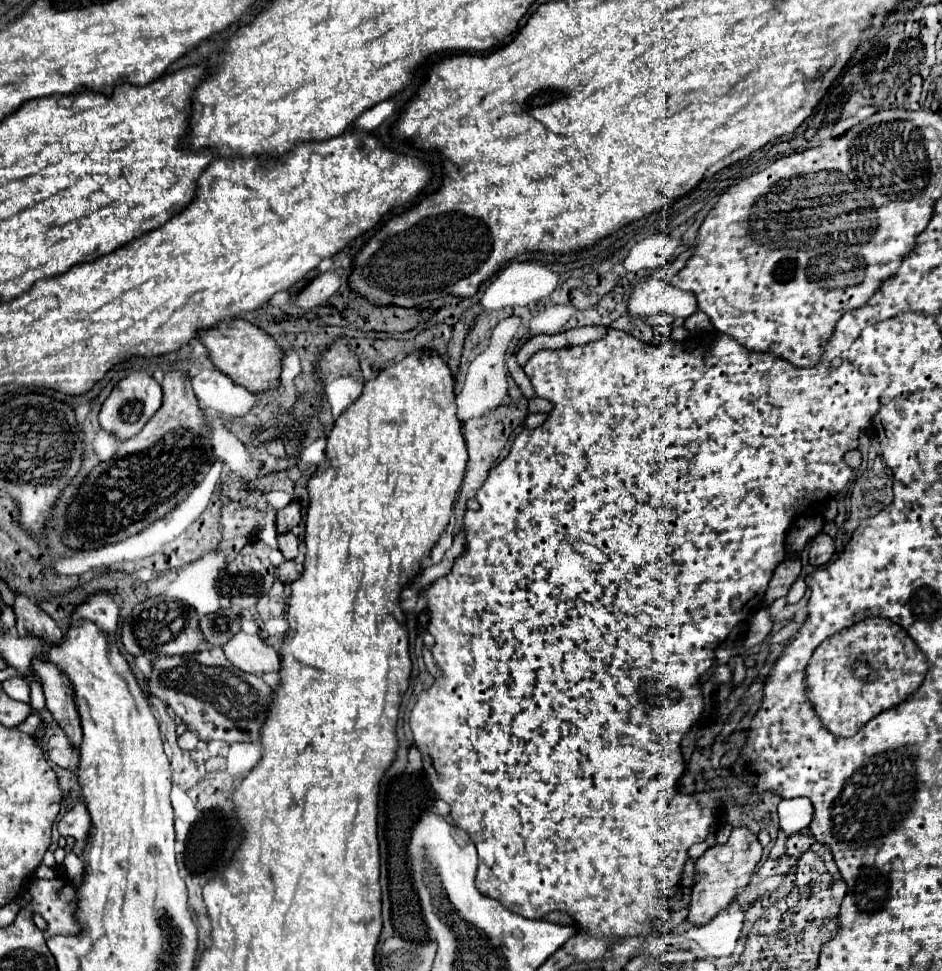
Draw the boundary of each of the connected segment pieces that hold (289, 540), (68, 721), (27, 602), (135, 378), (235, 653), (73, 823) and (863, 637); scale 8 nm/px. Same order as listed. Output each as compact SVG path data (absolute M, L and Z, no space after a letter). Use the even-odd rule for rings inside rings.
M292 532L278 536L278 548L286 560L294 560L298 556L298 538Z
M34 660L32 666L44 688L46 708L50 710L58 726L66 732L70 744L76 748L82 742L82 728L68 678L54 664L48 664L44 660Z
M16 592L12 610L16 614L16 630L20 636L40 636L48 644L56 644L62 640L62 630L58 624L28 596Z
M134 370L128 376L124 376L116 388L112 388L110 396L104 400L102 410L100 410L100 426L112 434L116 434L116 438L132 438L134 434L138 434L144 424L154 416L154 412L160 408L162 404L162 388L160 384L142 370Z
M238 632L232 636L232 640L228 640L228 644L222 646L222 650L236 668L258 676L266 672L278 672L282 664L278 652L258 634Z
M76 802L72 810L68 810L62 820L58 822L58 830L62 836L72 836L76 840L86 840L90 828L90 816L84 802Z
M866 618L836 632L814 650L806 666L806 692L828 732L834 736L854 736L870 718L904 702L916 692L926 670L926 656L900 624L888 618ZM860 662L868 662L876 680L854 676L854 664Z

